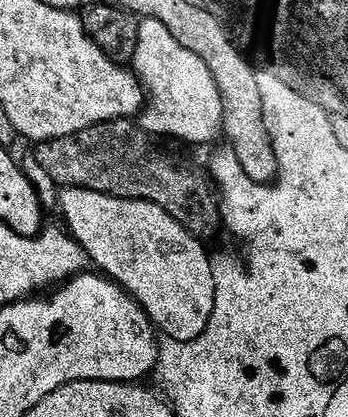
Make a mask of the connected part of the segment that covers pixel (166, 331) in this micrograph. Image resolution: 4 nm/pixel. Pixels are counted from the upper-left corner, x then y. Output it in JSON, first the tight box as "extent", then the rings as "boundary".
{"extent":[59,187,213,343],"boundary":[[[68,187],[62,192],[59,203],[63,206],[63,215],[67,218],[66,230],[85,249],[88,260],[95,263],[100,272],[111,282],[119,284],[151,319],[151,326],[160,336],[172,343],[188,343],[209,325],[213,302],[213,280],[211,271],[213,259],[207,256],[200,240],[185,230],[165,209],[140,199],[118,199],[105,193],[97,193],[80,187]]]}

